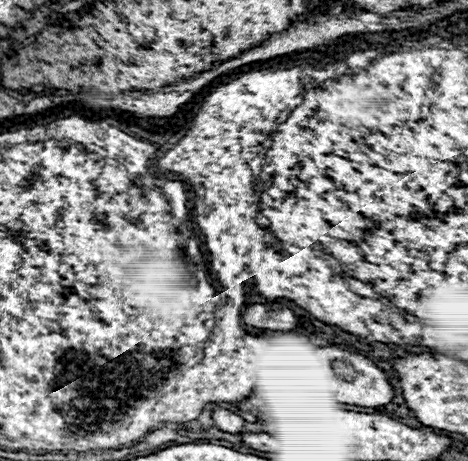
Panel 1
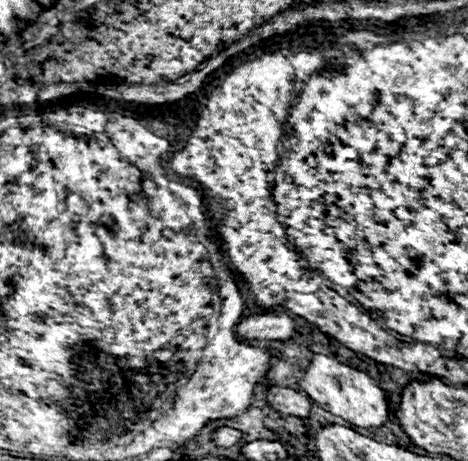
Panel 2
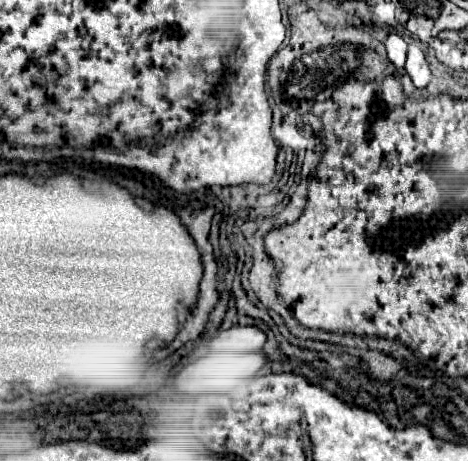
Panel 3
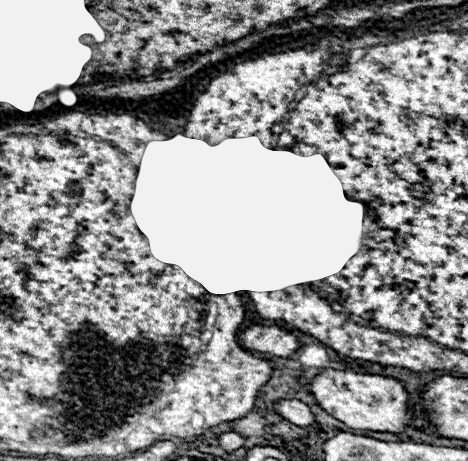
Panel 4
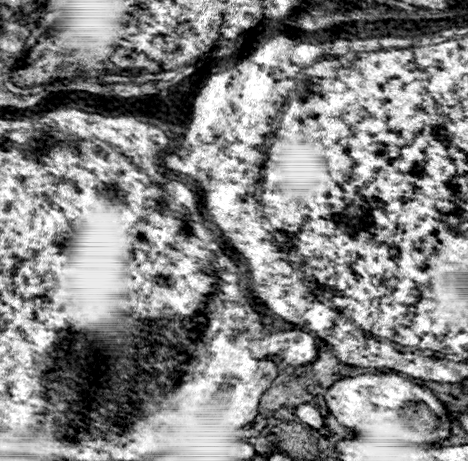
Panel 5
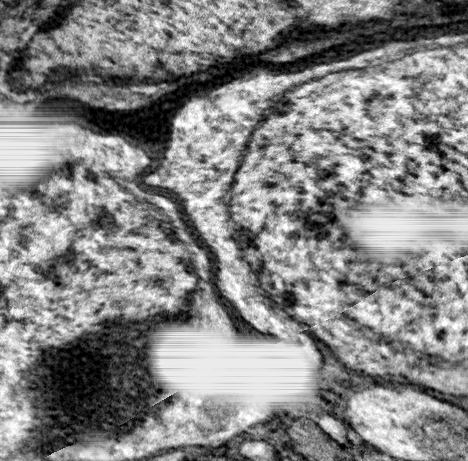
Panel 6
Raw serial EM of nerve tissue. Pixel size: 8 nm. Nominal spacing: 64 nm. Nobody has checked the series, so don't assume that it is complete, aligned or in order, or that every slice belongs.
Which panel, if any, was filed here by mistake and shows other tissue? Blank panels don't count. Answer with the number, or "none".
3

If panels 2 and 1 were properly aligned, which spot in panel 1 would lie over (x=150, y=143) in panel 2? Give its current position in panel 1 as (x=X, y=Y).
(x=139, y=148)

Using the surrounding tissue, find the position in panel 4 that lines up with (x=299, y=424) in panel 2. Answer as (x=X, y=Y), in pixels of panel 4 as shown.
(x=293, y=429)

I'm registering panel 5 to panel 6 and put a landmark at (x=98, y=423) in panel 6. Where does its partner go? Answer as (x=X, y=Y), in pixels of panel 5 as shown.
(x=115, y=412)

